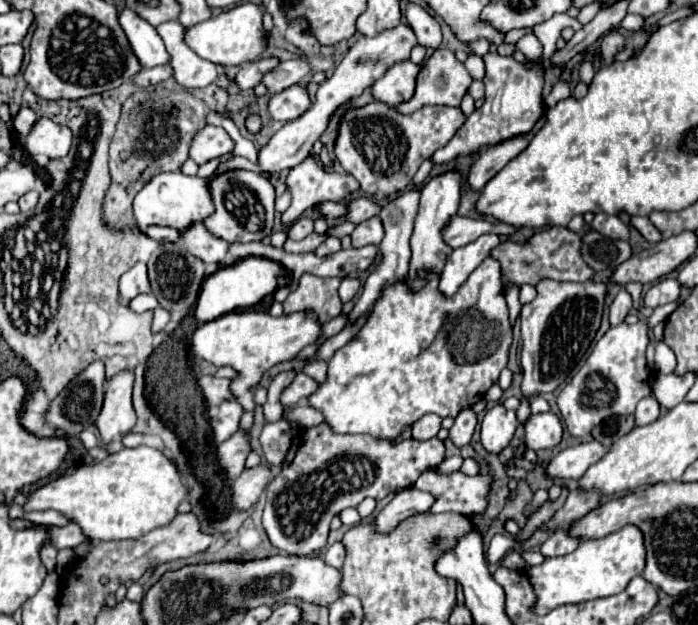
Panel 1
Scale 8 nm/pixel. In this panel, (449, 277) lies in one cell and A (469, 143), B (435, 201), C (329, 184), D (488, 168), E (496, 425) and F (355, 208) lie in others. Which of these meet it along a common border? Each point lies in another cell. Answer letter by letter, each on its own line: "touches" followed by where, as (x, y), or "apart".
A: apart
B: touches (446, 261)
C: apart
D: apart
E: apart
F: apart

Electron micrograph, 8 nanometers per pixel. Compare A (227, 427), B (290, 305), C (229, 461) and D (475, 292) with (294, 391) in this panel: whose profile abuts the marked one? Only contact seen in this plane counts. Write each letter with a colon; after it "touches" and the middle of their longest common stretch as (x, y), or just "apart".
A: apart
B: apart
C: apart
D: touches (313, 392)

